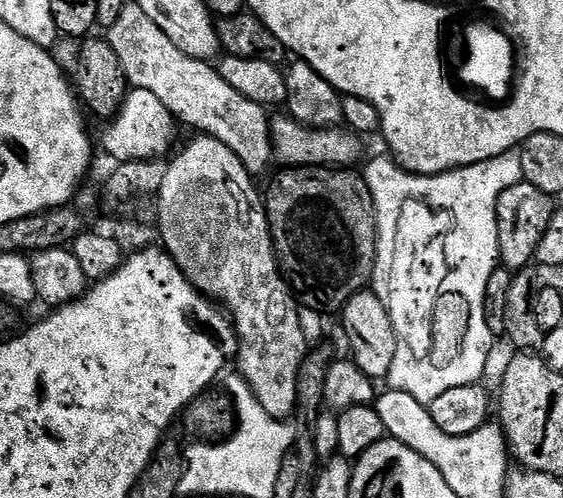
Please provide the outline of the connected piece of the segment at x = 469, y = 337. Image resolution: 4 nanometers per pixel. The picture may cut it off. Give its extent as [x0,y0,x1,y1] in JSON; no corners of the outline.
[363,151,523,405]

